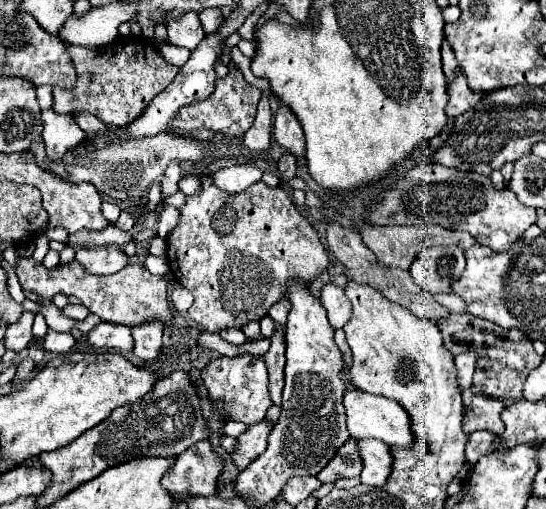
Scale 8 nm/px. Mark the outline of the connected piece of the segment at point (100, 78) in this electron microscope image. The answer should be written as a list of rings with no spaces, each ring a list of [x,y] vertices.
[[[129,39],[129,43],[117,41],[99,49],[67,45],[67,51],[75,61],[77,81],[73,89],[53,89],[53,111],[87,111],[111,127],[133,123],[153,97],[159,95],[177,75],[177,67],[167,63],[147,39]]]

